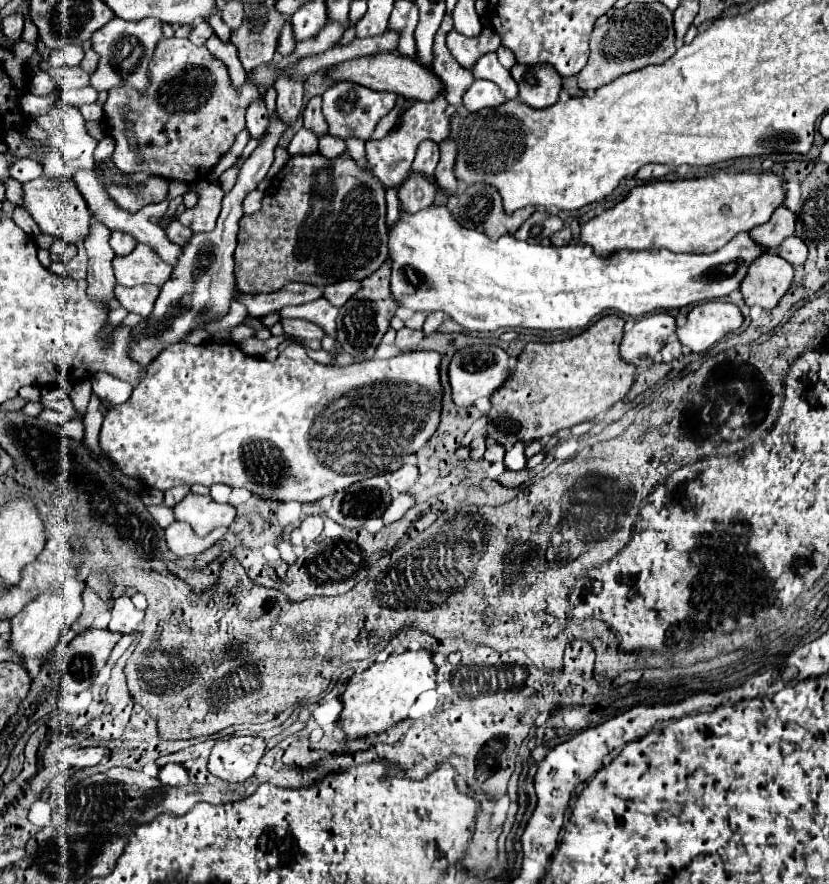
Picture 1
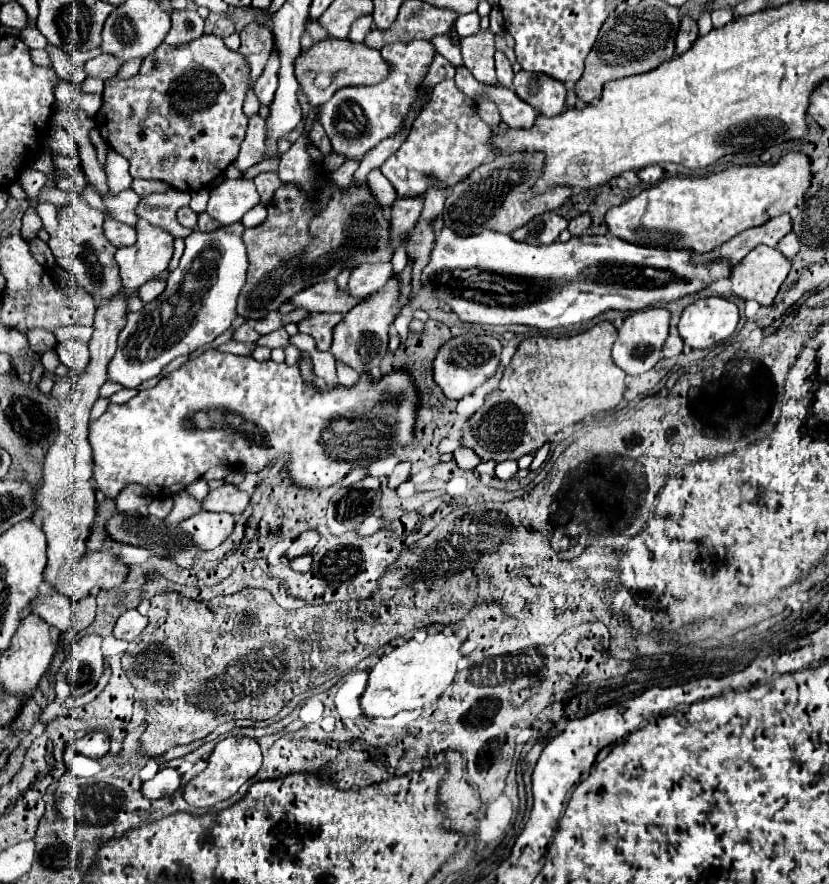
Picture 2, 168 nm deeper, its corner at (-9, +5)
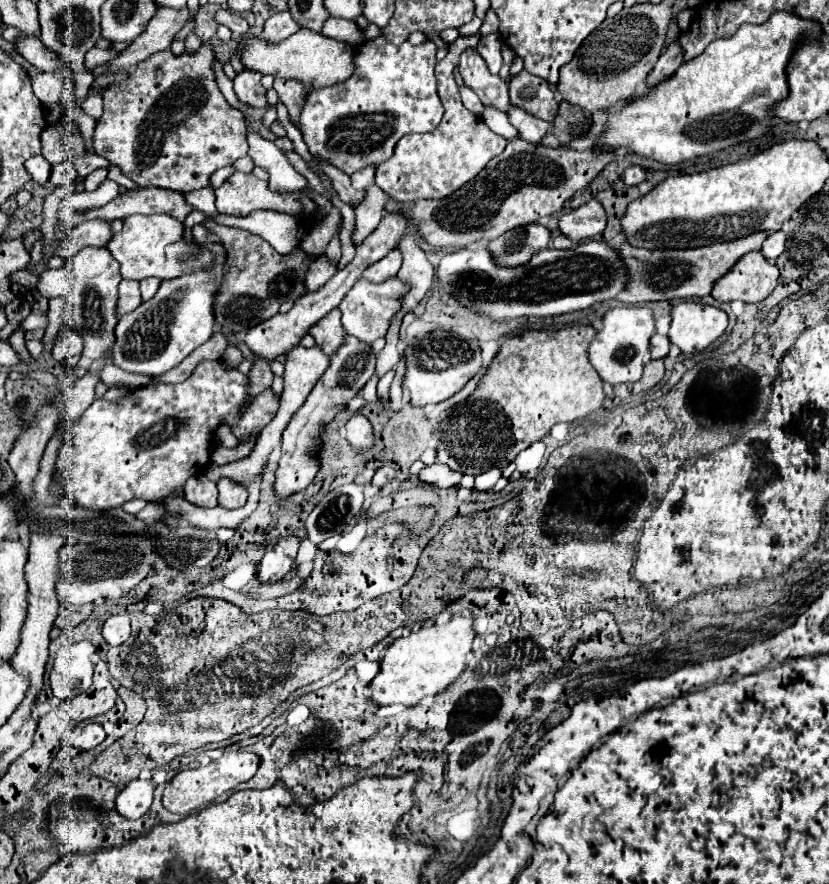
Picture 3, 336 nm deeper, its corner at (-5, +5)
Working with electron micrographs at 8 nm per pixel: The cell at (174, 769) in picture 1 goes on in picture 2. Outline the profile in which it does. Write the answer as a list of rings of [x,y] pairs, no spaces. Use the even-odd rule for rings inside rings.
[[[164,768],[152,780],[142,784],[142,794],[144,794],[144,798],[150,798],[150,800],[172,796],[182,784],[180,778],[182,776],[174,768]]]

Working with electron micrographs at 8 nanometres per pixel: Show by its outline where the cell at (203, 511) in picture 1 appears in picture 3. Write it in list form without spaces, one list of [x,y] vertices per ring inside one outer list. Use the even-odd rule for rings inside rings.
[[[220,480],[218,482],[218,504],[222,508],[234,510],[234,508],[242,508],[248,500],[248,492],[244,486],[232,482],[232,480]]]

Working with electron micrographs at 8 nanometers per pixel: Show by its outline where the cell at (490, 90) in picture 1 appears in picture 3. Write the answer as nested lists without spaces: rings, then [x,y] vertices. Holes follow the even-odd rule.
[[[512,106],[508,112],[508,120],[510,124],[518,130],[520,138],[526,142],[540,142],[540,138],[548,132],[550,124],[544,120],[538,120],[536,116],[524,112],[524,108],[516,108]]]

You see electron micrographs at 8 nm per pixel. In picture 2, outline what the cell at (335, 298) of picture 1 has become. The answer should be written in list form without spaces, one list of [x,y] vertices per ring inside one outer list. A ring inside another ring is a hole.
[[[360,264],[360,268],[354,268],[348,280],[348,288],[352,296],[370,296],[378,292],[392,276],[392,264]]]

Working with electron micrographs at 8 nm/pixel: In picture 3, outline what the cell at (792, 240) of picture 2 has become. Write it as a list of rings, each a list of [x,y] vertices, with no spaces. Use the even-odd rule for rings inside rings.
[[[774,232],[774,234],[770,234],[768,238],[766,238],[766,242],[764,242],[764,246],[762,246],[762,254],[770,260],[770,262],[774,262],[782,252],[784,252],[784,246],[786,244],[786,236],[784,236],[784,232]]]

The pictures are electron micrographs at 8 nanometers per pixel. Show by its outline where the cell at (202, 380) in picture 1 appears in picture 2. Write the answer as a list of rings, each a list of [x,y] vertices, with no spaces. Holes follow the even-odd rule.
[[[208,350],[202,356],[186,362],[184,366],[180,366],[178,370],[170,372],[168,376],[164,376],[154,388],[142,390],[138,396],[134,396],[130,402],[126,404],[110,404],[108,410],[98,418],[90,422],[90,444],[92,444],[92,480],[94,480],[94,490],[98,494],[102,494],[104,498],[116,500],[116,496],[128,486],[128,484],[140,484],[142,488],[146,488],[150,492],[152,498],[164,498],[164,496],[172,496],[180,490],[184,490],[186,486],[190,486],[194,480],[202,478],[204,472],[208,472],[208,468],[212,466],[238,466],[238,462],[242,462],[242,470],[252,470],[252,472],[260,472],[260,470],[268,470],[268,466],[272,466],[274,462],[284,462],[288,468],[290,478],[302,486],[302,488],[328,488],[332,484],[336,484],[340,478],[344,478],[350,470],[354,470],[354,466],[358,464],[360,468],[366,468],[374,462],[374,458],[380,458],[384,454],[390,454],[392,448],[396,446],[406,446],[412,442],[414,438],[414,422],[416,422],[416,410],[418,410],[418,394],[416,388],[412,386],[412,380],[408,376],[408,372],[404,370],[392,370],[388,376],[380,378],[380,382],[368,384],[368,376],[360,378],[358,384],[354,388],[344,388],[344,386],[336,386],[334,390],[328,390],[324,394],[318,394],[316,386],[306,386],[300,378],[300,368],[296,366],[286,366],[276,364],[272,360],[266,362],[258,362],[252,356],[236,356],[236,354],[224,354],[220,350]]]

